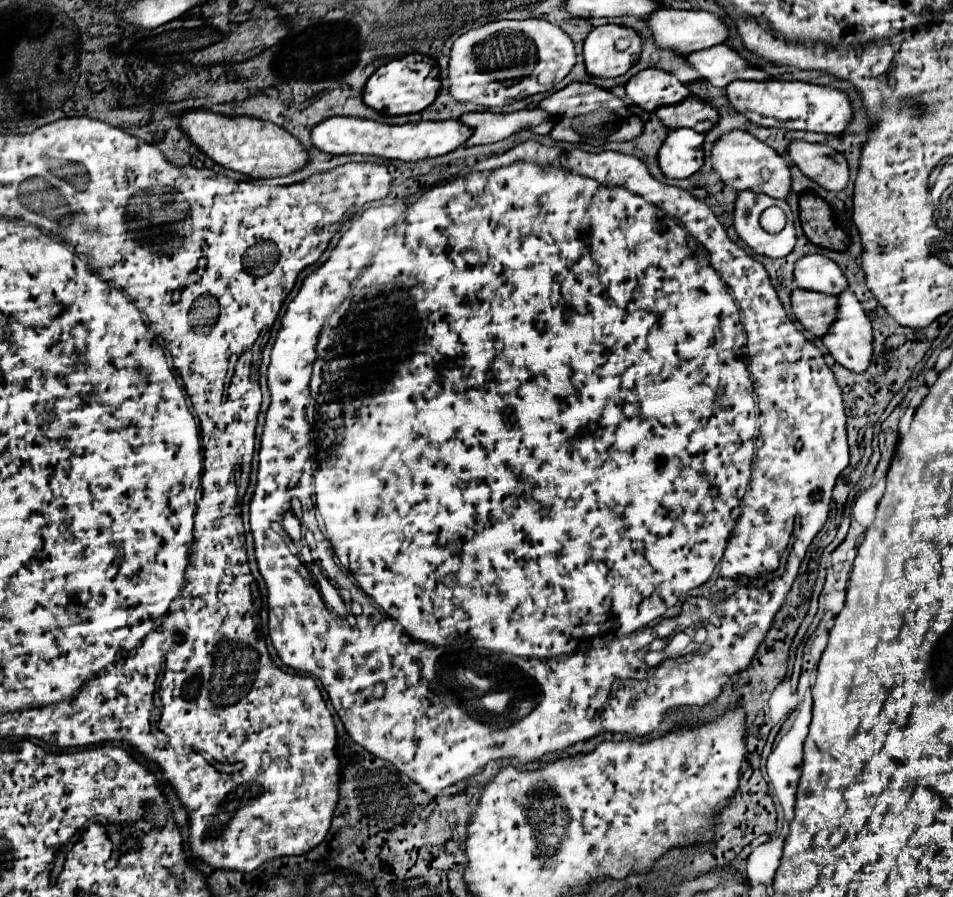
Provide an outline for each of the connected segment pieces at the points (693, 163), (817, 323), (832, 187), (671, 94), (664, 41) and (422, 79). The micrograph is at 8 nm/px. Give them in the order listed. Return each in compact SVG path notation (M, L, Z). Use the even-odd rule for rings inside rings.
M676 129L668 135L668 139L664 141L664 145L660 147L658 153L658 161L660 161L660 169L666 177L676 177L676 179L686 179L690 175L694 175L702 165L704 165L704 133L696 133L694 129Z
M794 289L792 309L806 331L810 331L816 337L822 337L830 329L830 323L834 323L836 319L838 299L834 295Z
M796 141L790 143L788 157L794 161L796 167L800 167L800 171L806 177L816 181L820 187L834 193L846 189L850 179L848 161L842 153L836 153L830 145Z
M644 69L626 85L628 97L642 109L654 111L662 105L676 105L692 91L672 73L662 69Z
M658 9L648 19L650 31L656 39L656 45L666 49L676 49L680 53L692 53L722 45L728 41L728 25L716 13L708 11L676 11L676 9Z
M412 53L400 59L394 59L386 65L382 65L366 83L364 89L364 103L384 115L408 115L408 113L420 113L428 105L434 103L438 91L440 91L440 67L438 63L420 53Z

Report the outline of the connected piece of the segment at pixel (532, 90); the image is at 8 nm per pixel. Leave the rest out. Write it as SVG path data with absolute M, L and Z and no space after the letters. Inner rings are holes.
M544 19L494 21L456 39L450 53L450 95L484 107L504 107L516 99L550 91L576 65L572 39ZM498 47L498 61L496 61Z

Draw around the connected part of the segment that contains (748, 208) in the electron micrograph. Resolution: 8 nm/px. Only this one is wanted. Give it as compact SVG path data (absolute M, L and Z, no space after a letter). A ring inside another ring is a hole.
M742 191L736 199L736 211L734 211L734 227L736 233L740 235L742 241L746 241L746 245L764 257L786 257L788 253L792 253L794 245L796 245L796 231L794 231L794 213L790 211L786 201L778 201L772 199L768 195L762 193L754 193L754 191ZM778 205L786 211L788 215L788 223L784 227L784 231L780 231L778 235L770 235L760 227L760 215L764 209Z

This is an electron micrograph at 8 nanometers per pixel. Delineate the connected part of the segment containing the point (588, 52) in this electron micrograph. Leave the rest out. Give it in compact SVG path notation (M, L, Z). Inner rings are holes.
M608 23L596 27L584 41L584 61L592 77L620 77L624 75L640 57L642 37L624 25ZM618 39L630 39L632 45L624 51L616 49Z

